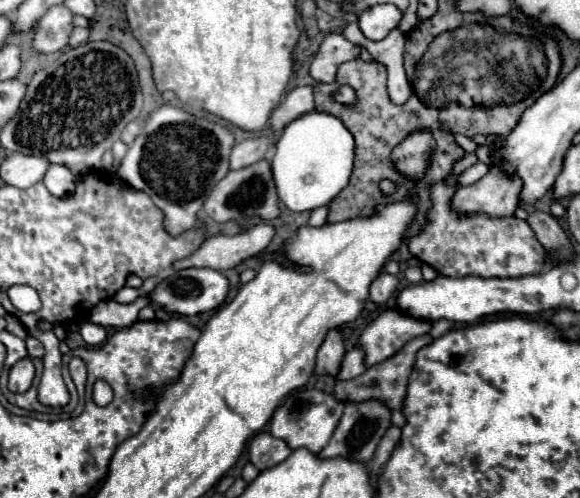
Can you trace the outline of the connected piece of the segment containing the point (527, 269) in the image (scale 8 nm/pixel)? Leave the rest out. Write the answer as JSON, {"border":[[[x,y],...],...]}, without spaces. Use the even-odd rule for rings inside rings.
{"border":[[[459,183],[433,185],[431,199],[433,209],[429,213],[429,225],[417,237],[411,237],[409,251],[423,263],[437,269],[445,277],[523,277],[537,275],[545,269],[543,245],[535,239],[535,233],[527,221],[517,217],[489,217],[483,213],[459,215],[451,209],[451,199]]]}

